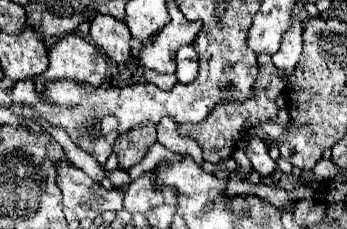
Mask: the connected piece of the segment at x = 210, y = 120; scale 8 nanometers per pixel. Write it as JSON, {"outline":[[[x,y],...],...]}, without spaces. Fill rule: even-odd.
{"outline":[[[260,54],[260,56],[258,56],[258,66],[260,66],[260,72],[258,72],[258,80],[256,80],[252,98],[248,98],[246,102],[220,102],[220,104],[206,116],[206,120],[196,122],[196,124],[178,124],[180,136],[198,140],[198,144],[200,144],[200,148],[202,148],[202,154],[206,154],[206,162],[220,164],[220,162],[228,160],[228,158],[234,154],[238,142],[244,138],[246,128],[258,126],[260,122],[266,122],[270,116],[274,118],[274,116],[278,114],[276,98],[284,92],[284,80],[278,78],[278,68],[274,66],[272,56]]]}

